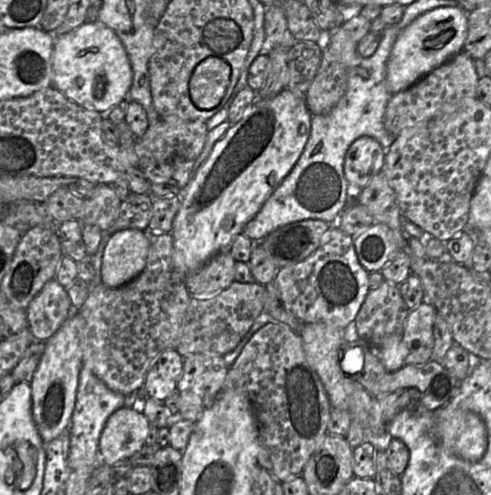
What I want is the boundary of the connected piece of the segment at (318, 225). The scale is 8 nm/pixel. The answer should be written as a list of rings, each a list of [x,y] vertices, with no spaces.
[[[301,220],[276,229],[261,242],[280,269],[305,260],[318,248],[330,227],[330,224],[322,220]]]

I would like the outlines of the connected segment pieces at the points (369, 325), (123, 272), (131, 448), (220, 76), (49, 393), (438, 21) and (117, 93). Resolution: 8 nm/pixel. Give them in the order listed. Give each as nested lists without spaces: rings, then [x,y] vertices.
[[[388,281],[370,289],[356,316],[358,341],[348,346],[380,345],[391,335],[403,335],[409,309],[399,291],[399,286]]]
[[[148,231],[115,232],[103,253],[102,283],[109,288],[118,288],[134,280],[146,266],[148,251]]]
[[[121,407],[107,419],[99,440],[102,461],[113,466],[146,445],[150,422],[143,412]]]
[[[219,57],[202,60],[192,72],[189,94],[192,103],[201,110],[218,106],[230,83],[231,68]]]
[[[71,316],[45,341],[45,351],[31,380],[32,418],[45,444],[60,437],[70,424],[75,407],[83,353]]]
[[[460,7],[430,10],[410,23],[397,38],[387,62],[387,86],[394,95],[416,84],[437,67],[463,51],[468,14]]]
[[[85,21],[76,29],[54,35],[52,86],[78,105],[108,113],[128,98],[133,72],[126,50],[117,34],[99,21]]]

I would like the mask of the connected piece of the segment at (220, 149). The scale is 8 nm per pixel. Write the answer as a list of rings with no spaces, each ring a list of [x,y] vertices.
[[[286,88],[273,98],[257,98],[241,120],[232,124],[216,142],[208,158],[194,169],[188,185],[180,190],[180,207],[170,231],[173,238],[172,259],[183,274],[198,270],[214,254],[229,249],[233,239],[242,233],[246,223],[255,217],[263,203],[290,173],[311,133],[312,114],[304,96]]]

